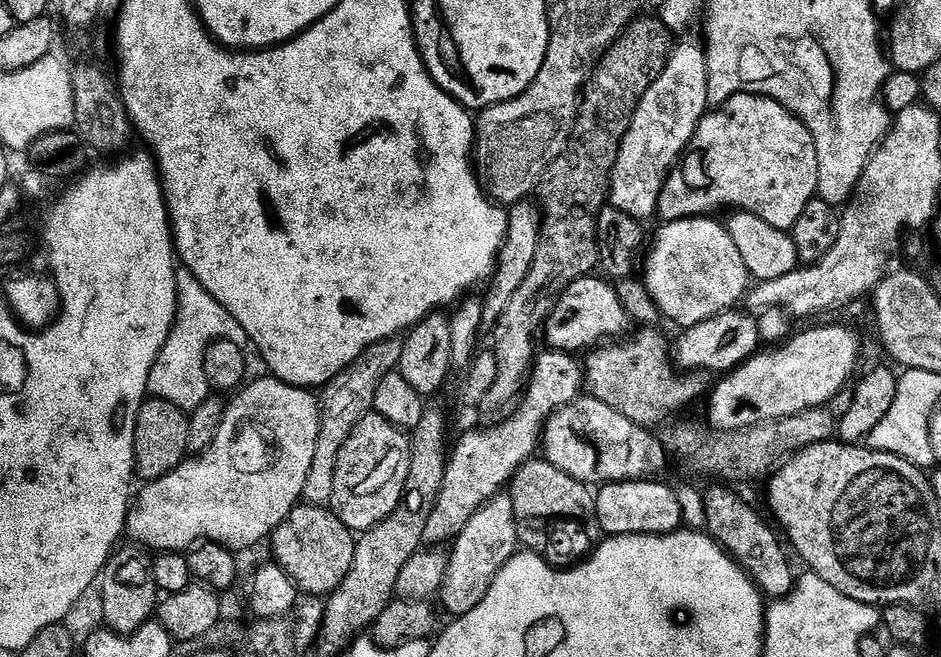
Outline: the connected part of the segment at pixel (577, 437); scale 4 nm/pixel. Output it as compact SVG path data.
M591 394L565 408L559 408L547 424L542 437L542 456L558 470L570 474L589 486L617 484L623 480L646 480L659 477L668 462L660 440L649 429L630 422L626 414L618 414L614 406L595 400Z

